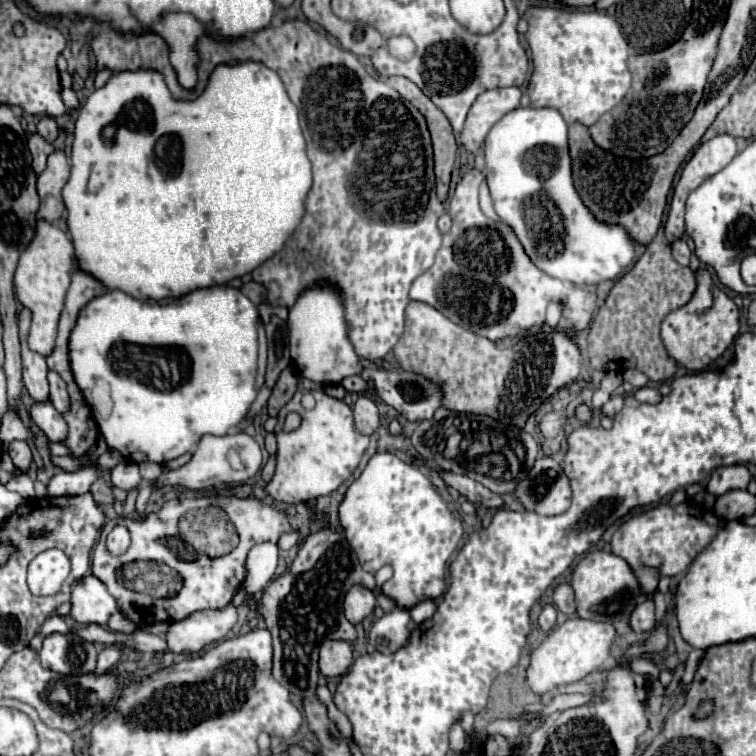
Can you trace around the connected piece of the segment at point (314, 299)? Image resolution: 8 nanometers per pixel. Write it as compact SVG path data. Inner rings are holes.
M313 286L307 288L295 306L289 310L289 340L291 340L291 358L299 368L297 374L319 384L339 384L343 378L359 374L363 368L359 356L353 350L353 344L347 338L347 322L341 304L341 296L335 288Z

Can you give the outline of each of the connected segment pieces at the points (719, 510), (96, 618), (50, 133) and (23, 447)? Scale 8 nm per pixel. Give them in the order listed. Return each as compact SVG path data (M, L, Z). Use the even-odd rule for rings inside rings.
M747 490L725 492L715 502L715 514L721 520L739 520L745 514L753 514L753 510L755 510L755 496L751 496Z
M93 574L83 576L71 590L71 618L79 624L105 626L109 616L119 612L115 598L107 592L107 586Z
M43 116L43 118L39 120L39 124L37 124L37 134L41 134L47 142L53 142L53 140L57 138L57 134L59 134L59 124L57 124L57 120L51 118L51 116Z
M13 440L9 444L9 456L11 456L13 464L17 468L21 468L21 470L27 470L29 464L31 464L31 460L33 460L33 452L31 452L29 444L23 442L23 440Z

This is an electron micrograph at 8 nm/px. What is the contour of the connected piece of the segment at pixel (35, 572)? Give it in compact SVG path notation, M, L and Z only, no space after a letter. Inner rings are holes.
M59 548L41 552L29 564L29 590L37 596L55 594L69 576L69 560Z

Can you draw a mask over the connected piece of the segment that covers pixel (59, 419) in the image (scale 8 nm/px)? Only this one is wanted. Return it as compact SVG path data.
M35 402L31 408L31 418L47 434L49 442L63 442L67 438L67 422L51 402Z

